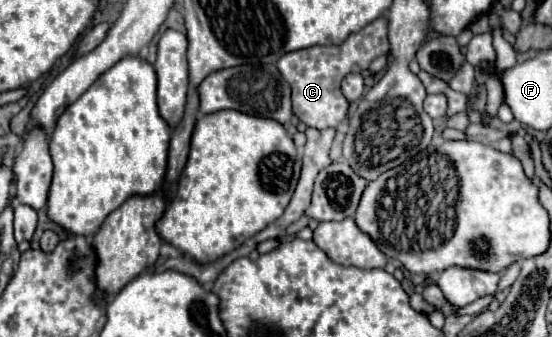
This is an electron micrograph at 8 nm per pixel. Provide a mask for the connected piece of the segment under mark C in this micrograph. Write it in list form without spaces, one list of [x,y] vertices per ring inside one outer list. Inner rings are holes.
[[[380,17],[380,19],[372,21],[366,29],[362,29],[358,33],[352,33],[342,45],[330,45],[330,47],[314,45],[314,47],[308,47],[308,49],[286,53],[278,61],[278,69],[280,69],[282,77],[292,87],[294,113],[306,127],[328,129],[328,127],[338,127],[340,125],[340,121],[348,113],[348,101],[340,91],[340,81],[348,73],[368,69],[370,61],[376,59],[376,57],[364,57],[364,53],[386,55],[390,51],[388,41],[386,41],[386,27],[388,27],[388,21]],[[364,37],[366,37],[366,45],[364,45]]]

